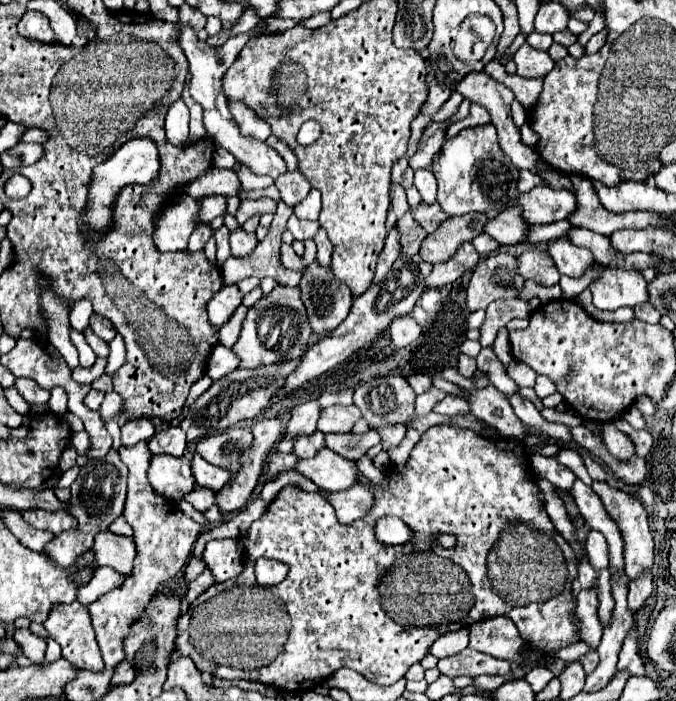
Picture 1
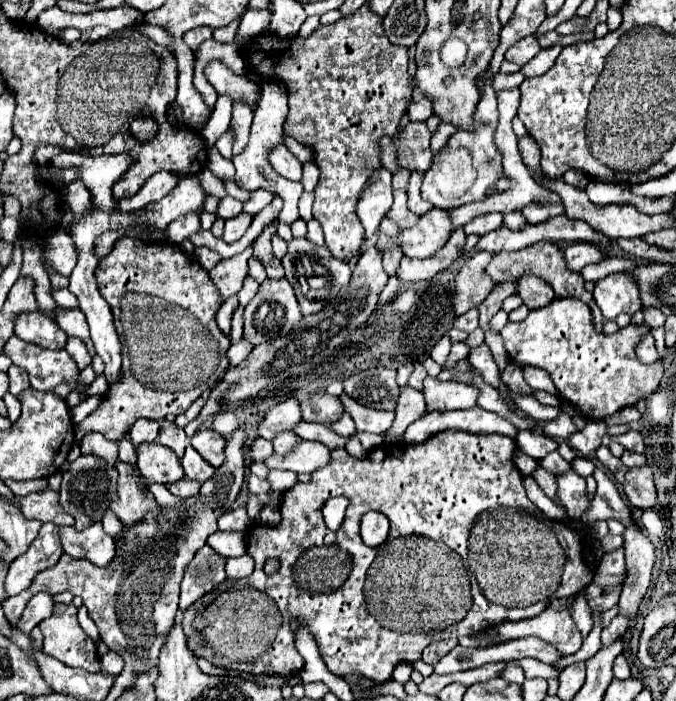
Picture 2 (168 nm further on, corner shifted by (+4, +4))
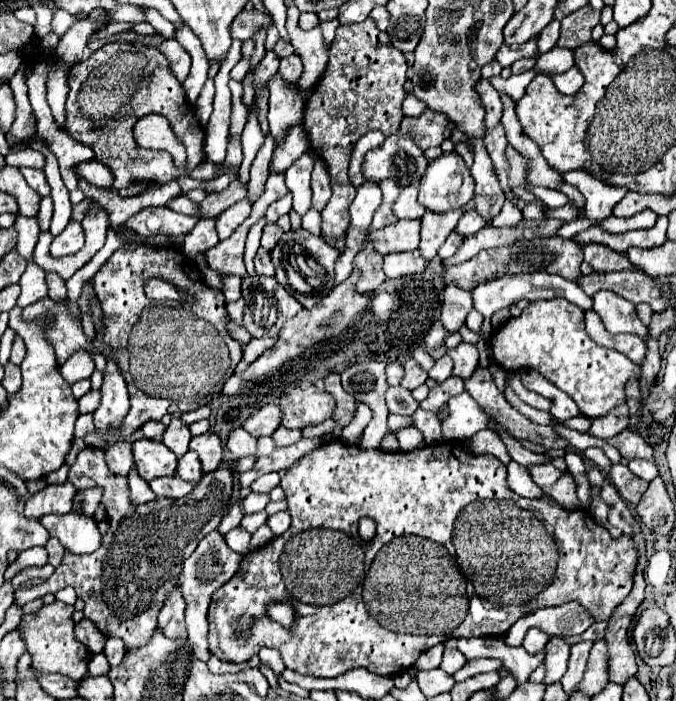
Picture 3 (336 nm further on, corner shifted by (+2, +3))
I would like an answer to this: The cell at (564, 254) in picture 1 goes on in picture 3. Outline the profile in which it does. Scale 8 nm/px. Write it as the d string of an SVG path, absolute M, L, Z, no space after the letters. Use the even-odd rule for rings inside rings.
M584 245L584 261L590 263L594 267L594 271L600 273L608 273L608 271L624 271L624 269L632 269L628 257L624 253L616 253L610 251L610 247L606 245Z

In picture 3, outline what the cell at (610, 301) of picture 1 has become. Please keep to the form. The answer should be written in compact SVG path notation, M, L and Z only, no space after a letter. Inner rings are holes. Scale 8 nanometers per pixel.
M598 291L594 297L594 311L602 319L604 327L618 335L618 333L632 333L638 335L644 343L648 339L648 327L642 325L634 311L634 303L622 299L612 291Z

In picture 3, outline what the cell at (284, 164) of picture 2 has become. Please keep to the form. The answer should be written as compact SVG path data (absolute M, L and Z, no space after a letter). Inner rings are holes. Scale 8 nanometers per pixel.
M304 153L285 171L285 183L293 194L292 208L304 215L312 207L311 173L316 157Z

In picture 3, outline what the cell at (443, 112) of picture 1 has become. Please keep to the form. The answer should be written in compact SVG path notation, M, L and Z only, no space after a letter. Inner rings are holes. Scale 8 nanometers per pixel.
M408 93L406 99L404 99L402 109L404 109L404 115L408 115L408 117L418 117L418 115L426 109L426 105L424 105L420 99L416 99L414 93Z

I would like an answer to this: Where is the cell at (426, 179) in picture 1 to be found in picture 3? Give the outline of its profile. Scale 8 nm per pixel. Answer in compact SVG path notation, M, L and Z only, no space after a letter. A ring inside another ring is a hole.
M412 185L404 187L400 191L400 195L398 195L398 199L394 201L394 207L392 207L394 215L398 219L420 219L426 213L426 209L420 207L416 197L418 197L418 189L416 187L412 187Z

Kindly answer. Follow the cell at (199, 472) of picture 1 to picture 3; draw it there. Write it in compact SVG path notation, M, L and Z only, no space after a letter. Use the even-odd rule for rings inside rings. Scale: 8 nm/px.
M188 451L184 457L178 459L178 467L176 467L176 475L184 481L196 483L202 477L202 467L198 463L198 455L194 451Z

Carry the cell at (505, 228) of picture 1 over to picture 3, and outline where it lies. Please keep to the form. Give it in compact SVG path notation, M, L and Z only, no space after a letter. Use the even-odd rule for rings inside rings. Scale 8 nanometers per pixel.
M466 209L466 215L462 215L462 219L458 221L458 227L454 231L468 237L468 235L478 233L484 225L486 225L486 221L480 219L480 215L474 209Z

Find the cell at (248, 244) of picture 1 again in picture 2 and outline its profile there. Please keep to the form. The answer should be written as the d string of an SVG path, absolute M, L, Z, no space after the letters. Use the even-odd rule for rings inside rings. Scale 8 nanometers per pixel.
M238 214L236 218L230 218L230 220L226 220L226 228L224 228L224 242L228 242L228 244L232 244L232 242L236 242L236 240L240 240L242 236L244 236L244 232L248 230L248 226L250 226L250 222L252 222L252 216L250 214Z

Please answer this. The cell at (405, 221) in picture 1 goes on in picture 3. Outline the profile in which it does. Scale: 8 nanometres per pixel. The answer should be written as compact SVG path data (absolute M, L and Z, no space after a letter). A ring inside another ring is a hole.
M366 243L358 257L354 257L354 269L360 271L360 279L356 283L356 291L360 293L374 291L386 279L382 271L382 255L378 255L370 243Z

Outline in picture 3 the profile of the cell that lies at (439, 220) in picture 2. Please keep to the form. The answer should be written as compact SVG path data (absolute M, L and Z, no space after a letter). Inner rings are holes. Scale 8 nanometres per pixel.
M404 219L390 223L382 229L370 229L368 241L372 241L378 253L400 253L400 251L414 251L420 243L420 219Z

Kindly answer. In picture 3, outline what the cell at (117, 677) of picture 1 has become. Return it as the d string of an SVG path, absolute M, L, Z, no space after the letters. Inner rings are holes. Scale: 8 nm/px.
M108 637L108 639L106 639L104 655L106 655L106 659L108 659L108 663L110 663L112 667L116 667L116 665L122 663L124 653L126 653L126 647L124 647L122 639L118 639L118 637Z

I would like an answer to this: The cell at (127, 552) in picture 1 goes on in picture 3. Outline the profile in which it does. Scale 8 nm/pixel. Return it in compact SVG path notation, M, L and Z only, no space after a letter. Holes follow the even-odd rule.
M66 513L66 515L44 515L40 523L48 529L50 537L56 537L66 551L84 555L100 547L102 535L92 517Z

